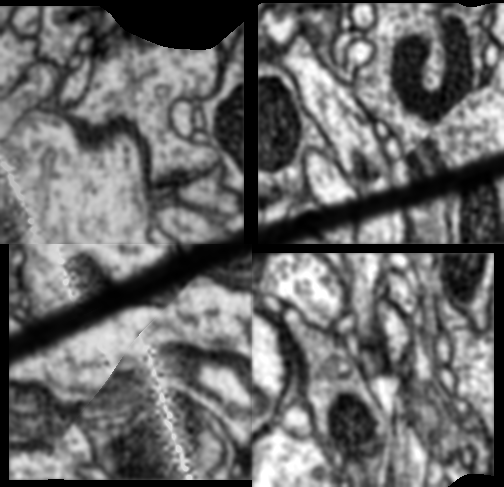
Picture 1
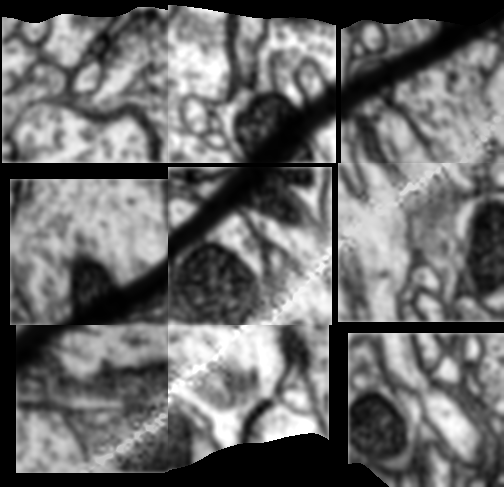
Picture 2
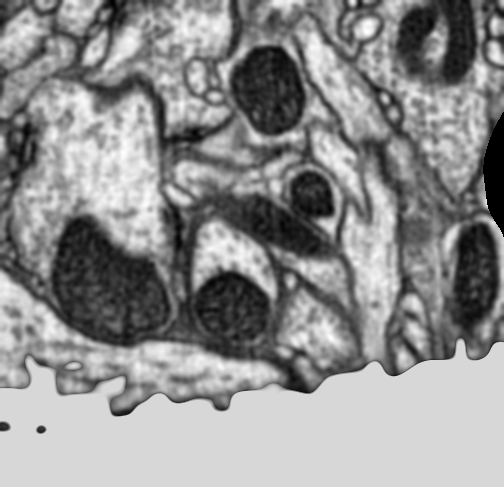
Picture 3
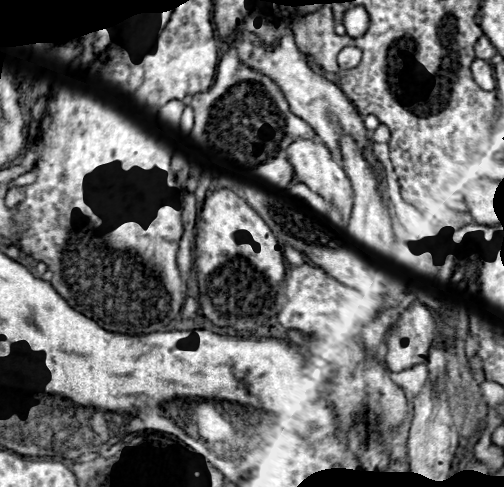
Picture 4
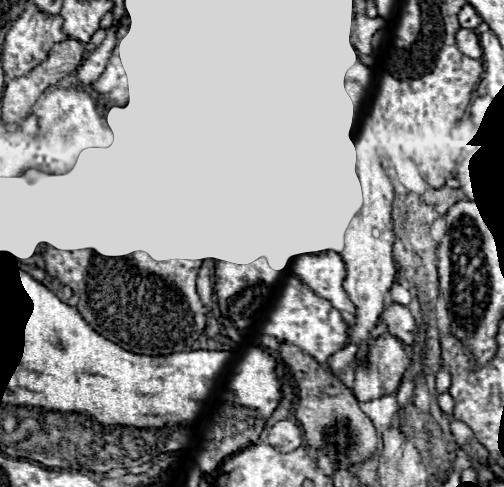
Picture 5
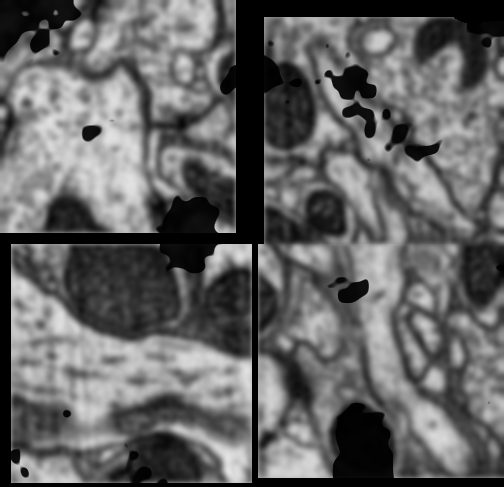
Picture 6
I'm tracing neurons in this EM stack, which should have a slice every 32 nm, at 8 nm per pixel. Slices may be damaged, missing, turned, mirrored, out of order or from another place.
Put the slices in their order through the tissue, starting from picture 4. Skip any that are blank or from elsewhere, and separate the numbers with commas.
4, 5, 1, 3, 2, 6

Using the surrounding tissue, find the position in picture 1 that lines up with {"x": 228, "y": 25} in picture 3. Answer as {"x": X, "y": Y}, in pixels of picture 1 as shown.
{"x": 213, "y": 64}

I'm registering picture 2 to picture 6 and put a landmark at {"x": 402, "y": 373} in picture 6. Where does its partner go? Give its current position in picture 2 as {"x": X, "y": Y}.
{"x": 416, "y": 363}

